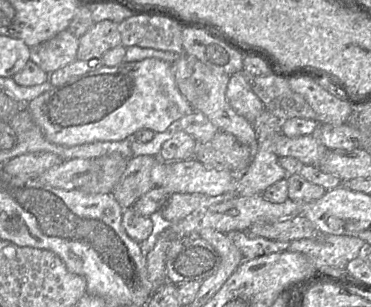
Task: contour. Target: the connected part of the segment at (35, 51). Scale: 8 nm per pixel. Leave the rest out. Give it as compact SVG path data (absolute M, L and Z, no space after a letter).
M68 30L30 48L30 60L44 72L51 74L56 70L77 60L79 38Z

